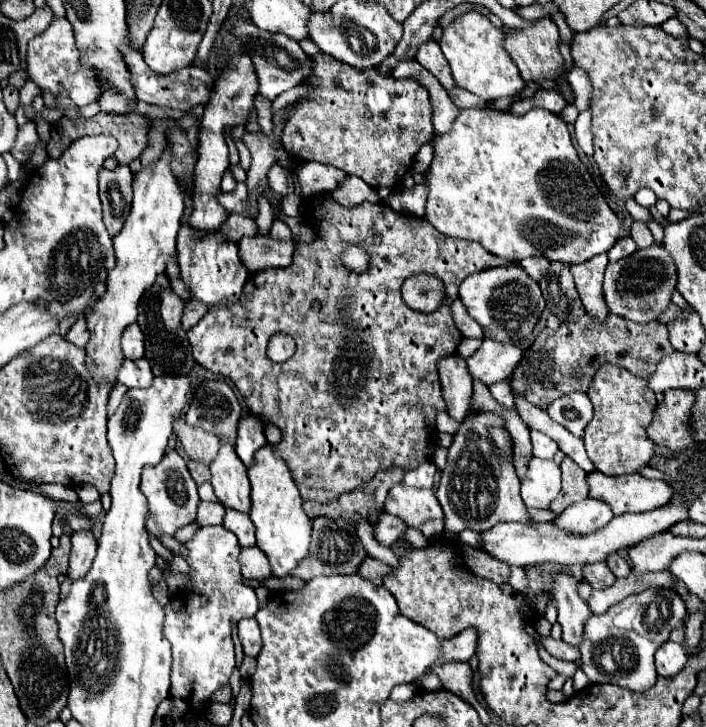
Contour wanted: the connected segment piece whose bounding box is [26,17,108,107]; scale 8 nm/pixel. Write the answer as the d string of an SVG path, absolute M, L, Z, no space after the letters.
M65 18L53 19L48 29L39 36L33 38L29 44L26 55L26 73L28 77L44 91L50 91L52 95L58 95L60 91L66 91L68 97L78 105L90 105L102 97L108 83L100 79L100 75L92 69L80 63L80 53L76 57L76 41L70 22Z

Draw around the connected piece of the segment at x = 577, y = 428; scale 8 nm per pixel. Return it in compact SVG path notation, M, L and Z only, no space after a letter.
M570 393L550 403L550 417L576 437L584 435L584 427L590 423L592 411L594 409L586 393Z

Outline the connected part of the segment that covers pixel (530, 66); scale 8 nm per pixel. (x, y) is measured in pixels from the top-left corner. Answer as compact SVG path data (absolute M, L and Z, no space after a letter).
M538 19L530 29L518 29L506 39L506 51L514 59L514 63L520 69L520 75L526 83L542 83L542 81L554 81L566 79L568 69L566 61L558 49L560 39L558 39L558 27L552 19Z

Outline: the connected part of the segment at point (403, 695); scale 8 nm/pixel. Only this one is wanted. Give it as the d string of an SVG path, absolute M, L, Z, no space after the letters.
M402 684L393 688L390 699L396 702L404 702L410 700L417 693L414 684Z

